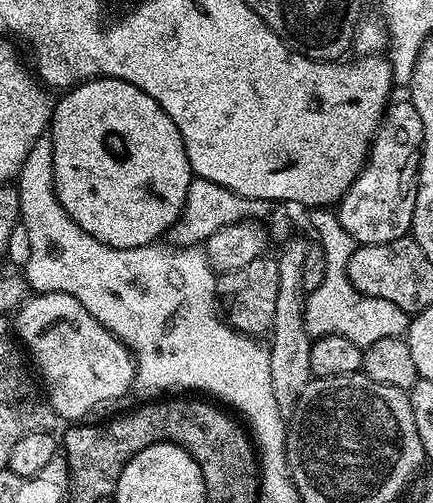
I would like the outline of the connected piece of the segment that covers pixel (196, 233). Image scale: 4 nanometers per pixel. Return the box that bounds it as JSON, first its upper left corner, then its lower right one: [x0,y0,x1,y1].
[169,177,292,247]

